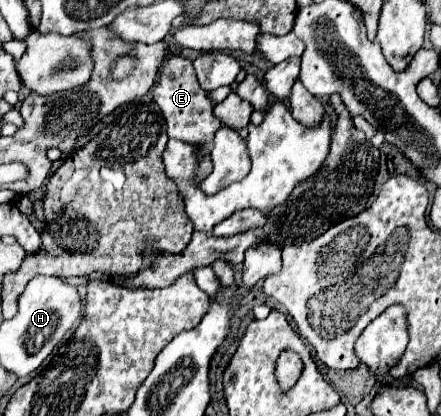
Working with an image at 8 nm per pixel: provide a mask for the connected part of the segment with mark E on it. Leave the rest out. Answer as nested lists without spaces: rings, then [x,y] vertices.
[[[176,55],[176,57],[170,57],[162,65],[160,77],[154,85],[154,101],[166,119],[168,137],[172,137],[172,139],[180,139],[180,141],[192,143],[192,145],[206,145],[206,143],[212,143],[214,133],[222,125],[212,115],[212,101],[206,97],[206,91],[198,85],[196,71],[194,71],[190,59]]]

